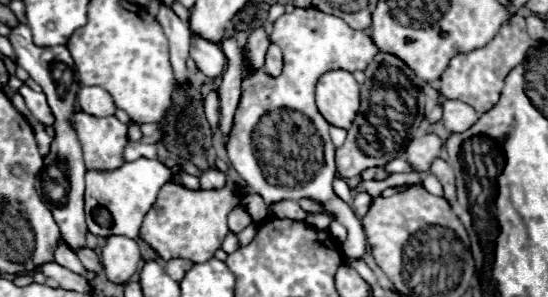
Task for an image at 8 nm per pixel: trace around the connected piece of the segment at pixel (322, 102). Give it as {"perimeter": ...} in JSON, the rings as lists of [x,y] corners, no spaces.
{"perimeter":[[[331,70],[317,82],[317,108],[325,120],[349,128],[359,110],[359,84],[347,70]]]}

